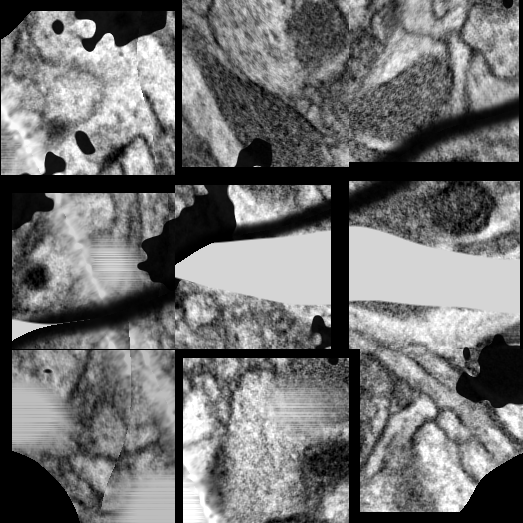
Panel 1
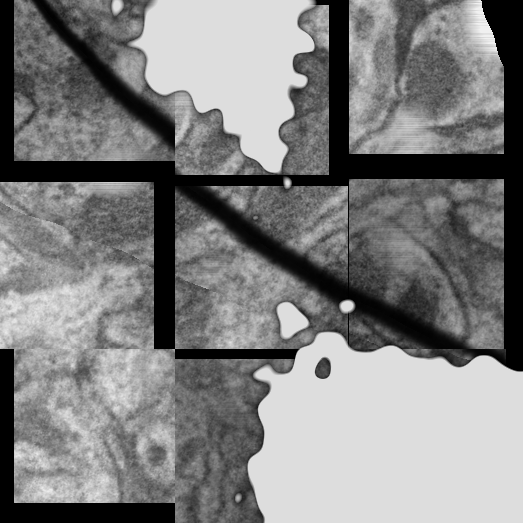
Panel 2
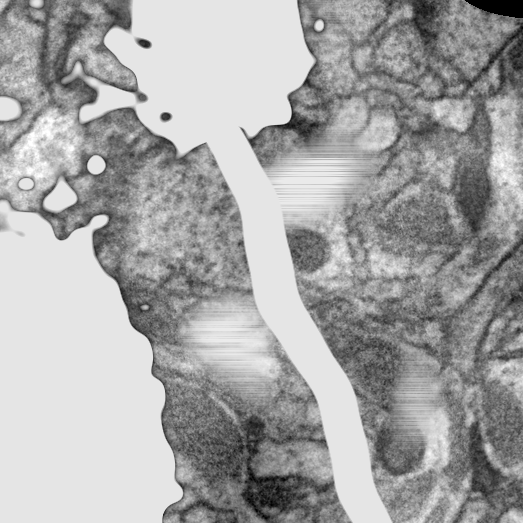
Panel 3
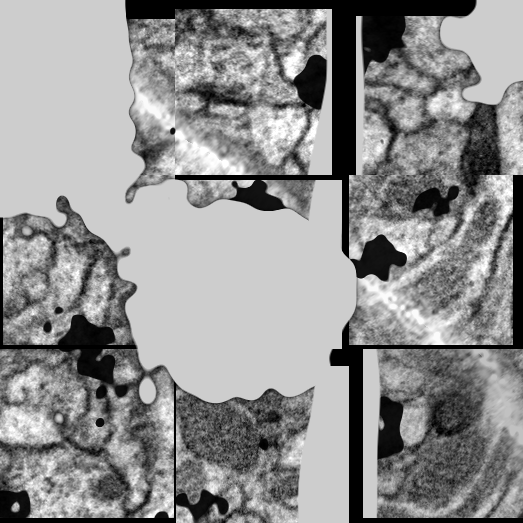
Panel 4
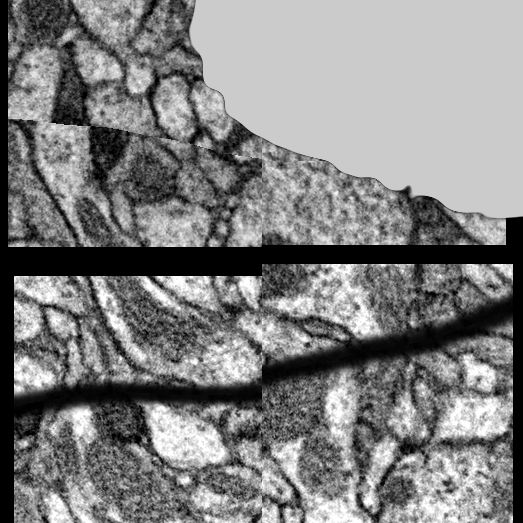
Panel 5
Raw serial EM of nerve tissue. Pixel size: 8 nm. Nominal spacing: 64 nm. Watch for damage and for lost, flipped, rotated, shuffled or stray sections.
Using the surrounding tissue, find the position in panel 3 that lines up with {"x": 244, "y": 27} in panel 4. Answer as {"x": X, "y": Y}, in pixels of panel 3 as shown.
{"x": 334, "y": 14}

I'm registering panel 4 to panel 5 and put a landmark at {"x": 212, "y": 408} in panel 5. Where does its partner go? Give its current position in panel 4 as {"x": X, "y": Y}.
{"x": 302, "y": 421}

